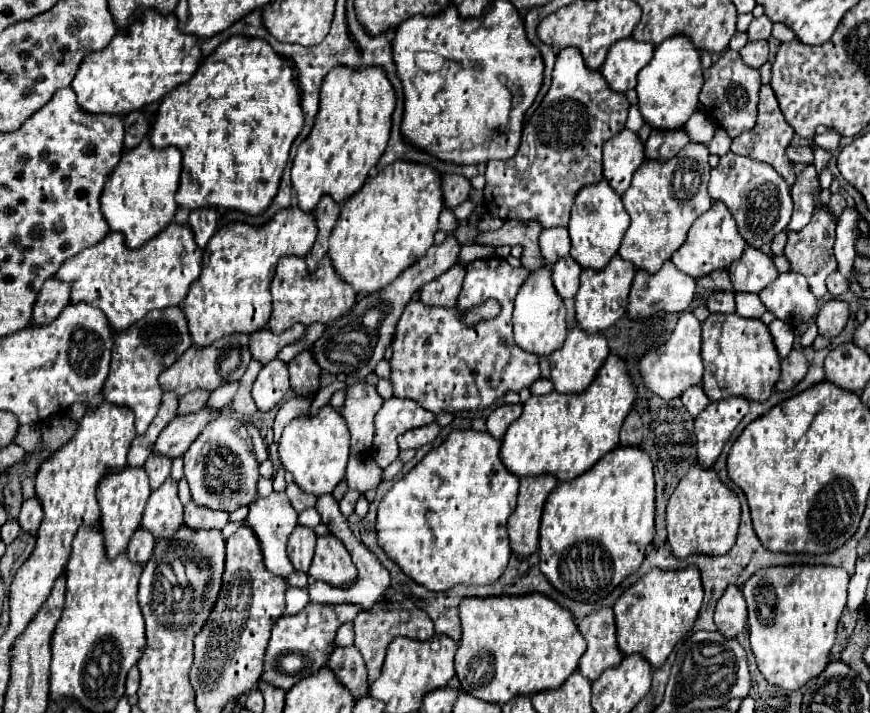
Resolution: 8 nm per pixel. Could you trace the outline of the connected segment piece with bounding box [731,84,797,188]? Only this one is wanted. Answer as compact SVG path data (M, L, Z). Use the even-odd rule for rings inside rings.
M761 86L761 92L759 92L759 114L757 114L757 122L755 122L755 128L753 130L747 130L745 134L741 134L741 138L733 140L731 144L731 152L733 154L739 154L739 156L749 156L757 162L767 162L771 164L783 178L785 182L789 184L789 188L793 188L793 182L797 178L795 170L793 170L793 162L789 162L789 158L785 156L785 150L789 148L791 140L793 140L793 128L785 122L781 110L779 110L779 102L775 98L775 92L771 90L771 86Z

